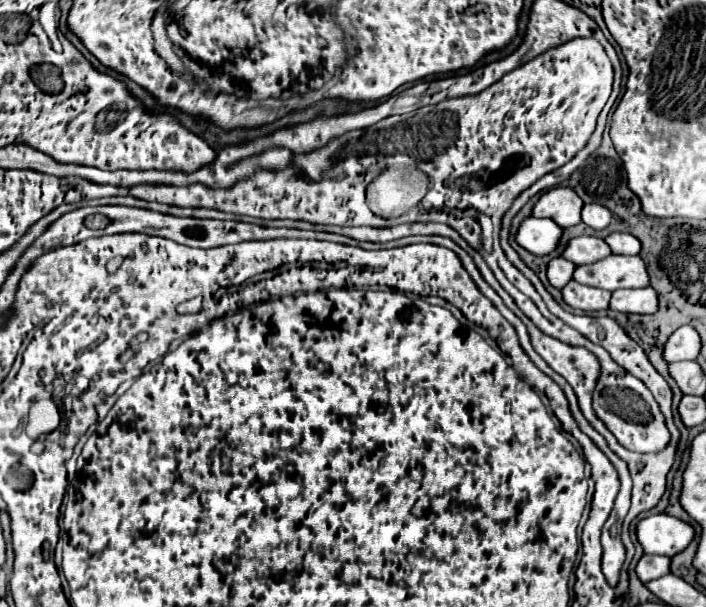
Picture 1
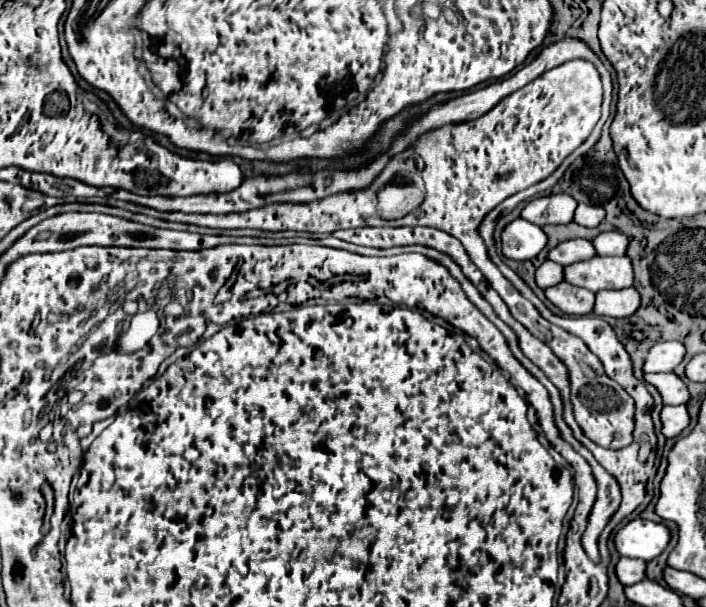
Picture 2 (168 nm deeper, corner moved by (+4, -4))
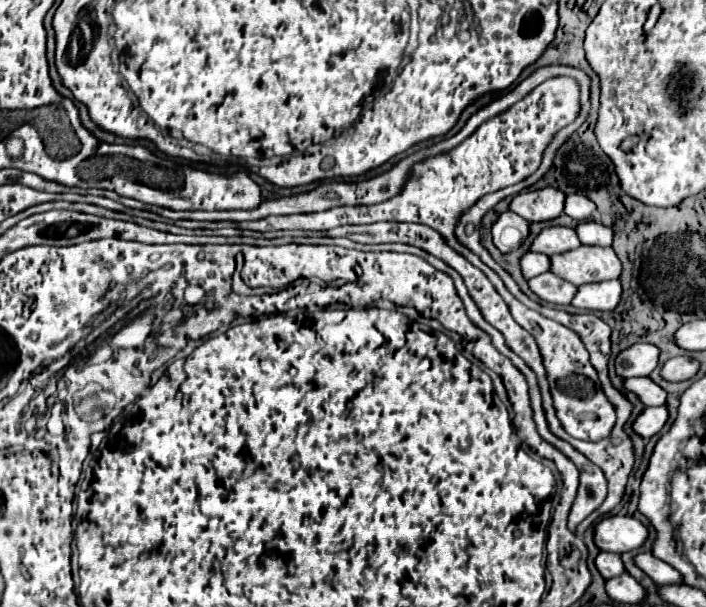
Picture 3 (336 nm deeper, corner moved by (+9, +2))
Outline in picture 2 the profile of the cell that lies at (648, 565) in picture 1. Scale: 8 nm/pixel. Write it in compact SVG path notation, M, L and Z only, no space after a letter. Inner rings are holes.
M621 557L615 565L615 575L621 581L621 585L639 583L641 579L645 579L645 561Z

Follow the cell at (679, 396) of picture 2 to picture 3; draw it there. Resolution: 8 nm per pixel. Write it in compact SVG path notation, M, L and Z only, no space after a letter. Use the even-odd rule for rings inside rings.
M630 377L624 381L624 387L636 393L646 407L656 407L666 403L668 393L660 385L656 385L650 377Z

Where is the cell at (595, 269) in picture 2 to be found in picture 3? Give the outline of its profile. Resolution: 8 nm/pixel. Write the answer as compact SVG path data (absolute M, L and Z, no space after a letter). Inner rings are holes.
M578 247L574 251L554 255L550 259L550 271L558 277L574 283L576 287L590 283L588 279L612 277L618 279L622 273L622 263L612 247Z

